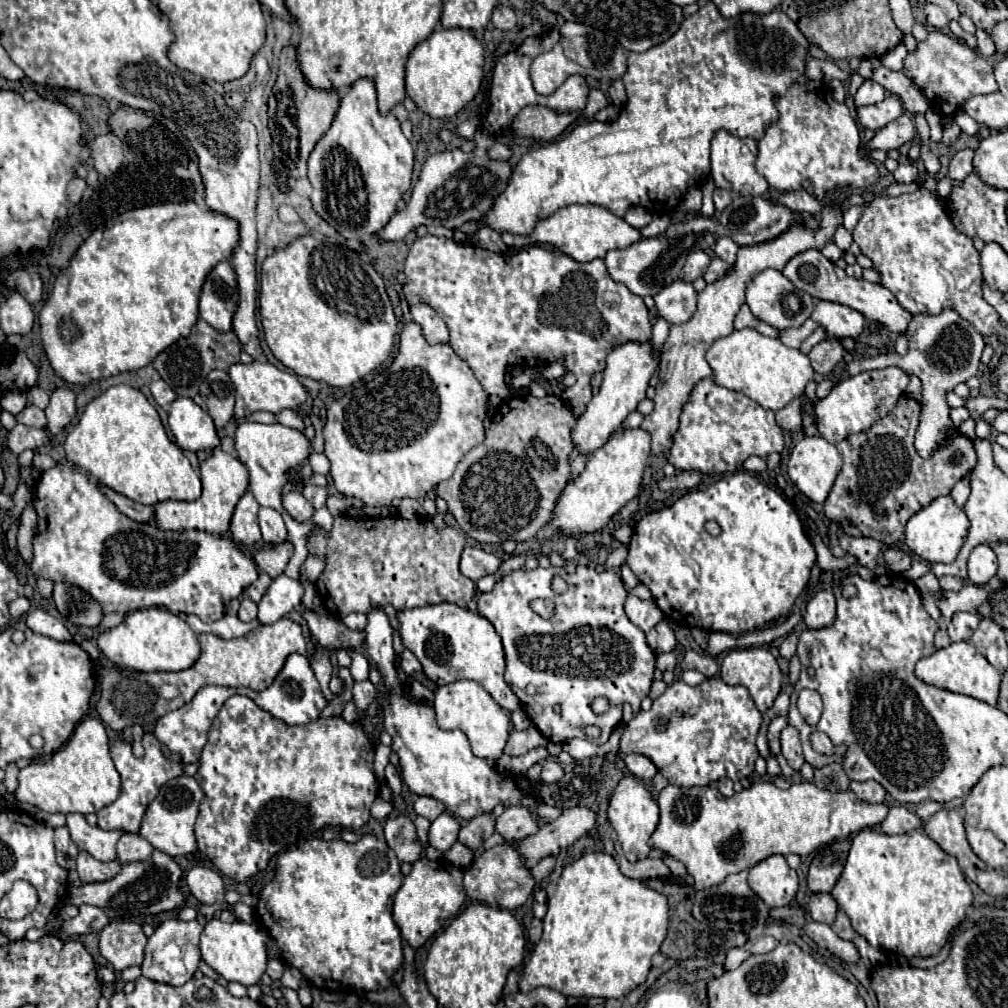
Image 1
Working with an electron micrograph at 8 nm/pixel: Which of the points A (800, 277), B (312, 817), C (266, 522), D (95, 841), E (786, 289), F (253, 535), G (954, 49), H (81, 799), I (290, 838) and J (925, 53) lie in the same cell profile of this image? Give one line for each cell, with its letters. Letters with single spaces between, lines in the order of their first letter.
A
B I
C
D
E
F
G J
H

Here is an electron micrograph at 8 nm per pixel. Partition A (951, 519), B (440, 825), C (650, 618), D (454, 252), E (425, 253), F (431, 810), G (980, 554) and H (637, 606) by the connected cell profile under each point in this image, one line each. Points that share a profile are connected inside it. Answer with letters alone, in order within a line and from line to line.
A
B
C H
D E
F
G

